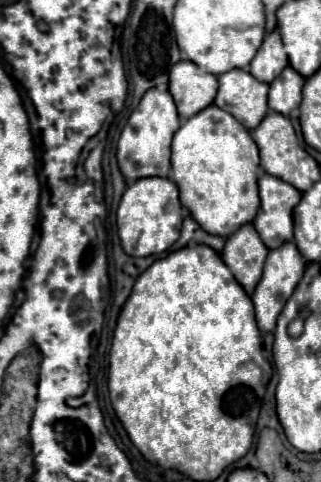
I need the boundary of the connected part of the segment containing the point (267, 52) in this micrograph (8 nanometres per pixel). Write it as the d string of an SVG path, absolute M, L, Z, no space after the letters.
M274 29L264 37L264 43L254 57L254 77L258 81L270 83L274 77L282 73L286 65L288 65L288 55L282 47L280 33Z

